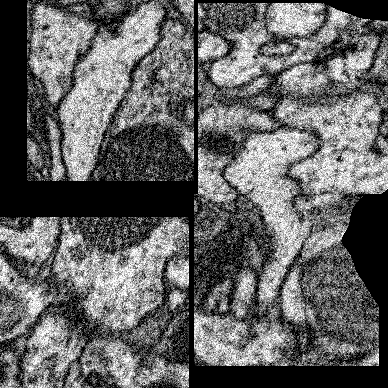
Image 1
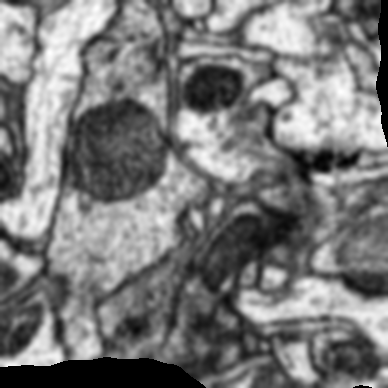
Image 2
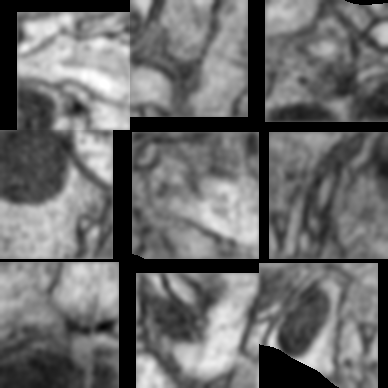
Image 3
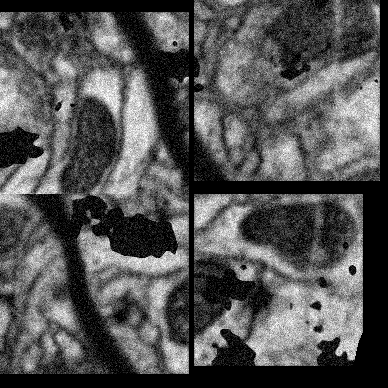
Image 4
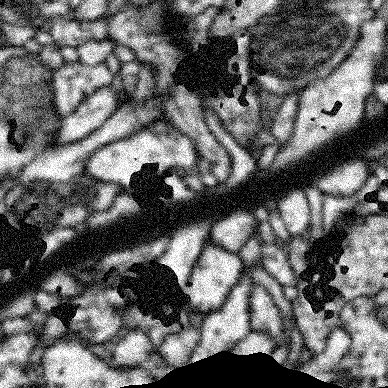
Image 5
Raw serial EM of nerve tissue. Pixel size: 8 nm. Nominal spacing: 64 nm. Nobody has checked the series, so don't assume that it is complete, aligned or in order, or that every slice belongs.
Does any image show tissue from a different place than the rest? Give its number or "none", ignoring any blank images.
5

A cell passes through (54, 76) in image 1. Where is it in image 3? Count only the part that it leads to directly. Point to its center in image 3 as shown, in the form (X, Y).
(187, 13)

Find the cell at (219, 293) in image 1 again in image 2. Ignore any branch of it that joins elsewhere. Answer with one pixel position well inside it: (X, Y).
(249, 278)

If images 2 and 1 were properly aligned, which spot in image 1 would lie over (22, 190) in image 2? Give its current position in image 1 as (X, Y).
(29, 226)

